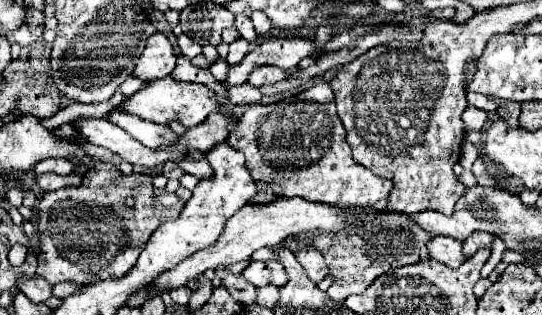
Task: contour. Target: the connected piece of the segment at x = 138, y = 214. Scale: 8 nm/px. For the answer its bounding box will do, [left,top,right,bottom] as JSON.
[36,163,184,285]

